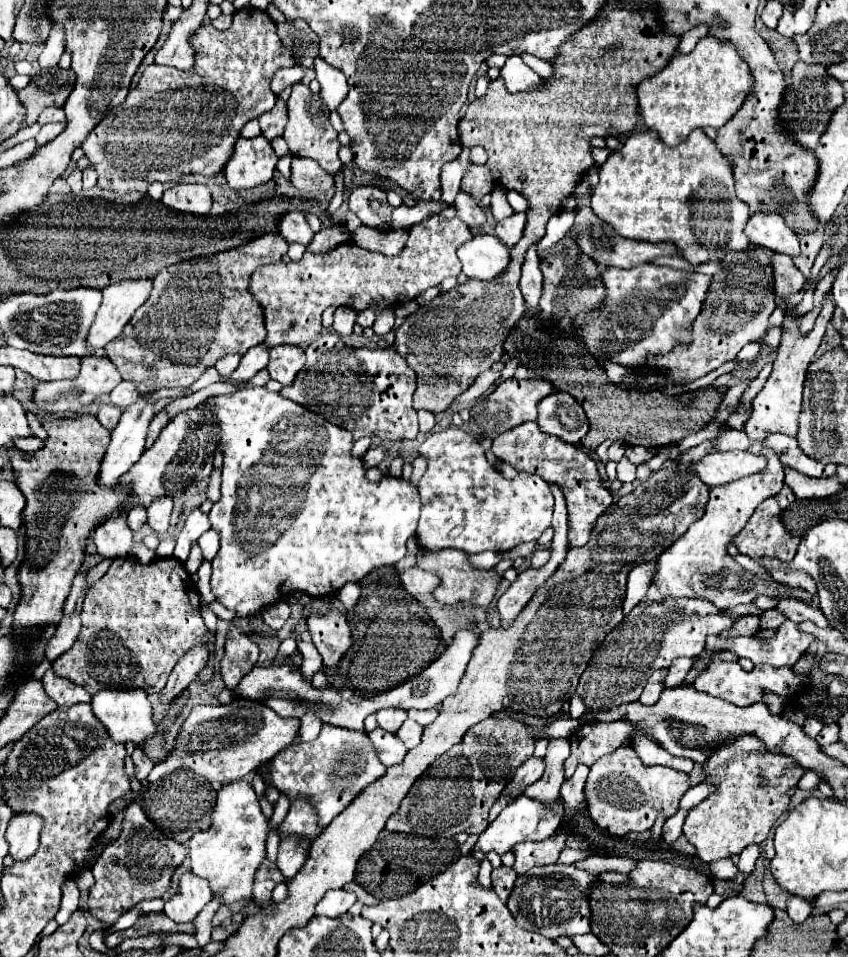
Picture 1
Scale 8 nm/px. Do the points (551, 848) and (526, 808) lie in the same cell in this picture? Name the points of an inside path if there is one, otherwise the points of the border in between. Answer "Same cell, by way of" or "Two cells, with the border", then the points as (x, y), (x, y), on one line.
Two cells, with the border (513, 852), (513, 848), (517, 846), (518, 843), (545, 841), (546, 839), (549, 839), (550, 837), (553, 837), (555, 835)

